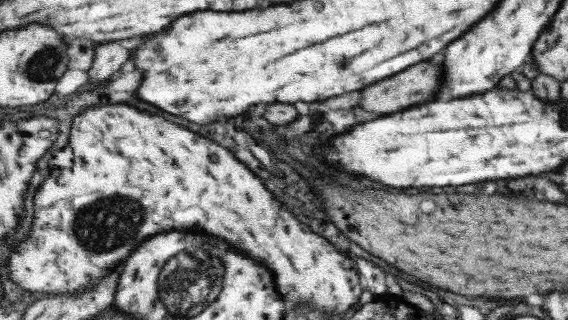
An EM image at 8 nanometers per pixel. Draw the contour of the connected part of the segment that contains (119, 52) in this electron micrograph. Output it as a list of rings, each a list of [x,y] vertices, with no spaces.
[[[122,41],[104,42],[96,47],[96,59],[92,69],[89,69],[88,82],[103,83],[109,77],[112,77],[116,71],[122,69],[122,65],[132,57],[132,49],[126,49]]]

